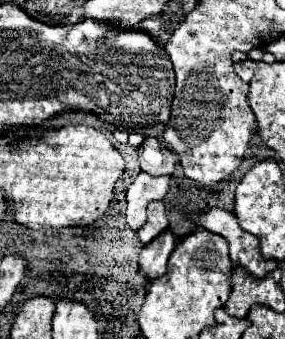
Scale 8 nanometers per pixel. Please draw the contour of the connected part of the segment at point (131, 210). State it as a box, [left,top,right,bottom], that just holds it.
[125,171,169,231]

